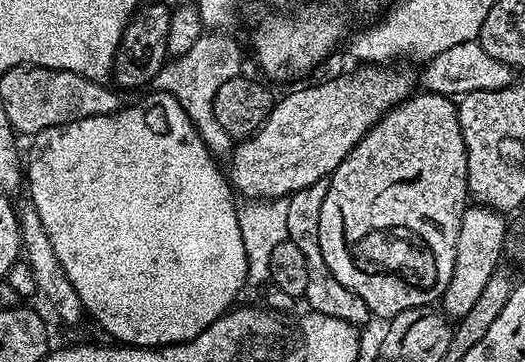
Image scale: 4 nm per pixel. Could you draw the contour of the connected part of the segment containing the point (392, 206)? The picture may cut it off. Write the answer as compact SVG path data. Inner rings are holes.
M422 91L421 96L412 95L404 104L397 105L385 119L378 122L356 146L339 162L339 166L328 177L327 198L323 198L323 211L319 213L319 250L323 254L323 262L327 262L327 270L335 274L335 278L347 290L359 294L363 302L367 302L370 313L374 317L390 318L401 311L428 309L429 303L440 301L447 290L447 282L451 282L451 274L455 270L455 246L459 242L461 219L467 207L469 183L467 182L467 152L463 146L463 134L457 117L457 104L450 97L440 96L435 92Z

